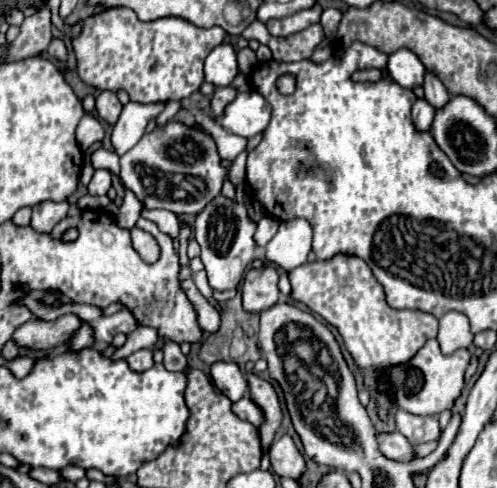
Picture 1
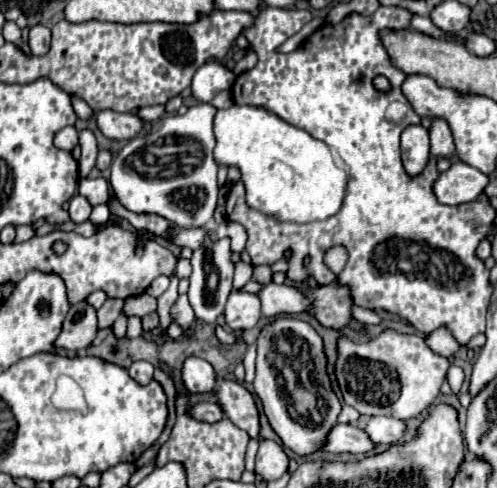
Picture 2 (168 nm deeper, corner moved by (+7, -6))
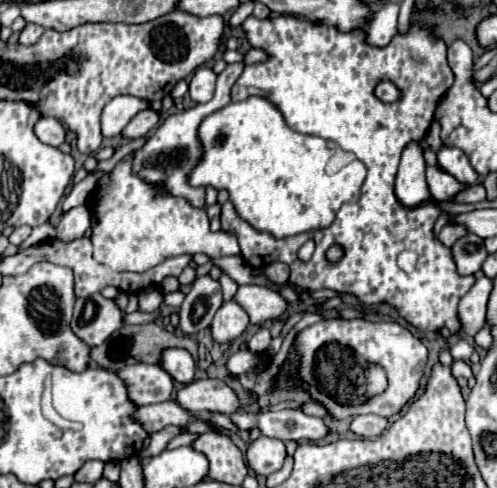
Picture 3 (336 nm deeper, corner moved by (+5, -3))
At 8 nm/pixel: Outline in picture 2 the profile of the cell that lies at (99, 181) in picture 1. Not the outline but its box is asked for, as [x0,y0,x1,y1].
[68,196,92,224]

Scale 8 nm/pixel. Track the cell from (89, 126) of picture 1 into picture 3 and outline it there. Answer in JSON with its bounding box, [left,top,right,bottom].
[34,117,66,147]

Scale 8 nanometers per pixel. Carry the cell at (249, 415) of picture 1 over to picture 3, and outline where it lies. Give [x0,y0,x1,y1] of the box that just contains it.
[138,401,196,433]

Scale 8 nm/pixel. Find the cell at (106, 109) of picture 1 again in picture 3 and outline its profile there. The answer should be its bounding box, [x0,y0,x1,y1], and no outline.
[122,109,160,139]

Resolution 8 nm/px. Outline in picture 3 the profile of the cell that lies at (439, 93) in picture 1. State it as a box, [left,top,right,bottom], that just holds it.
[436,145,480,185]

